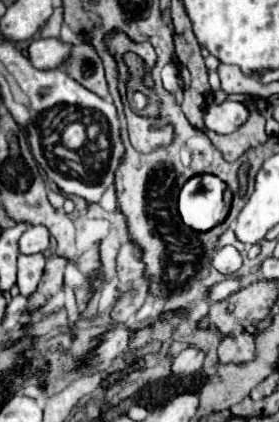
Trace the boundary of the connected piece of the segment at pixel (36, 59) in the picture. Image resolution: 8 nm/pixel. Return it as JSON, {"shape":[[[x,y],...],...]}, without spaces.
{"shape":[[[39,38],[33,40],[27,48],[29,62],[37,69],[55,69],[67,56],[71,46],[57,38]]]}

